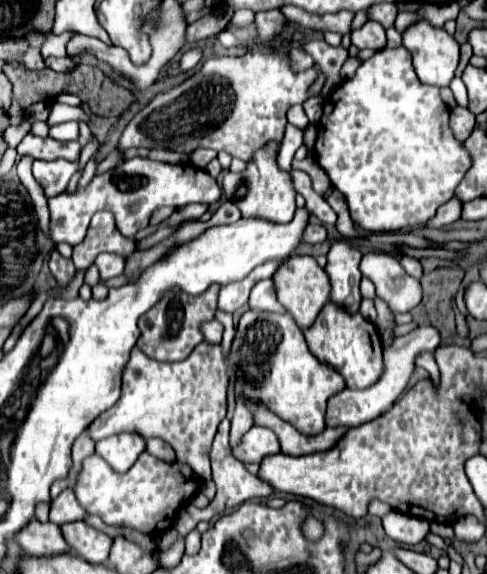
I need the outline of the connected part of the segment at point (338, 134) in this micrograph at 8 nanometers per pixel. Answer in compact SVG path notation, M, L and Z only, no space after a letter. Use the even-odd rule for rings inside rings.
M403 46L379 50L375 56L365 60L351 78L343 80L339 84L339 88L325 100L323 116L321 116L319 132L317 132L317 142L315 142L315 154L317 154L319 166L331 178L331 184L345 196L353 222L359 224L363 230L369 230L369 232L389 232L389 230L397 230L397 228L403 228L403 226L417 226L417 224L427 222L429 218L435 216L435 210L441 204L445 204L447 200L453 198L455 186L459 184L459 180L463 180L463 174L469 168L469 156L467 156L463 144L459 140L455 140L455 136L449 128L449 110L447 110L445 102L439 96L439 88L431 86L431 84L423 84L417 78L415 70L413 70L413 64L411 64L411 54Z

